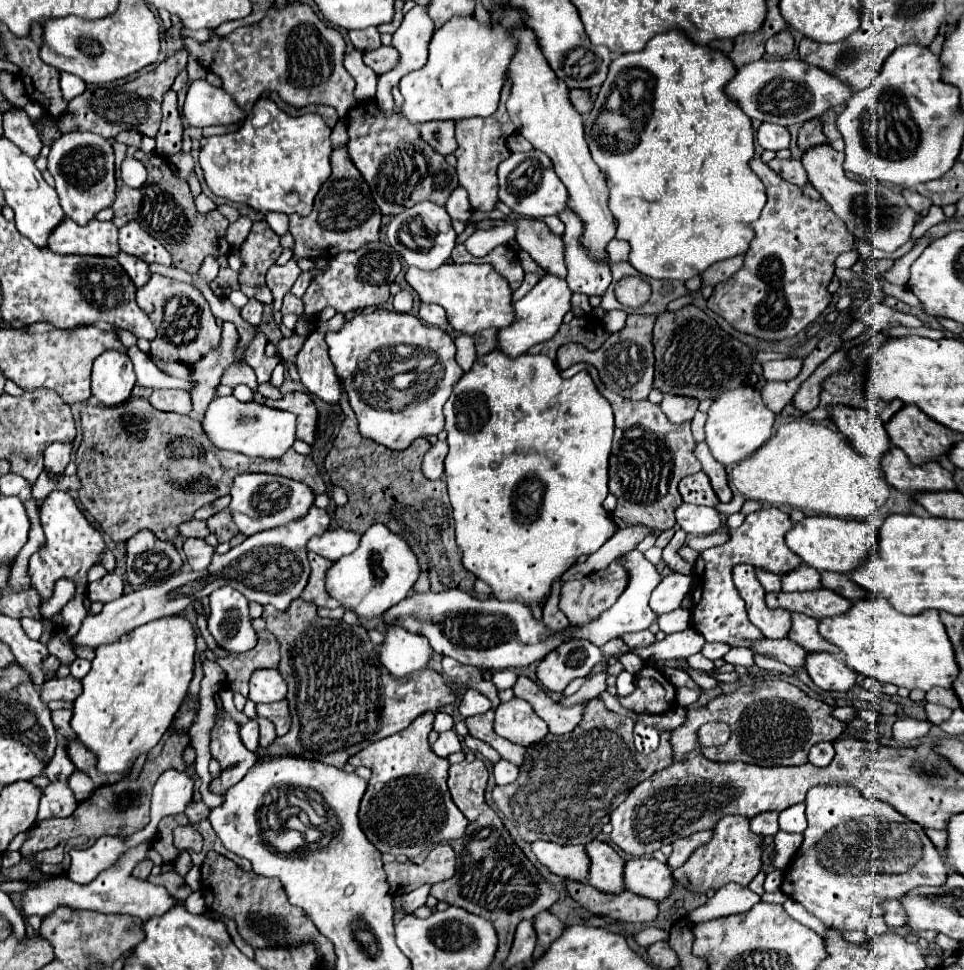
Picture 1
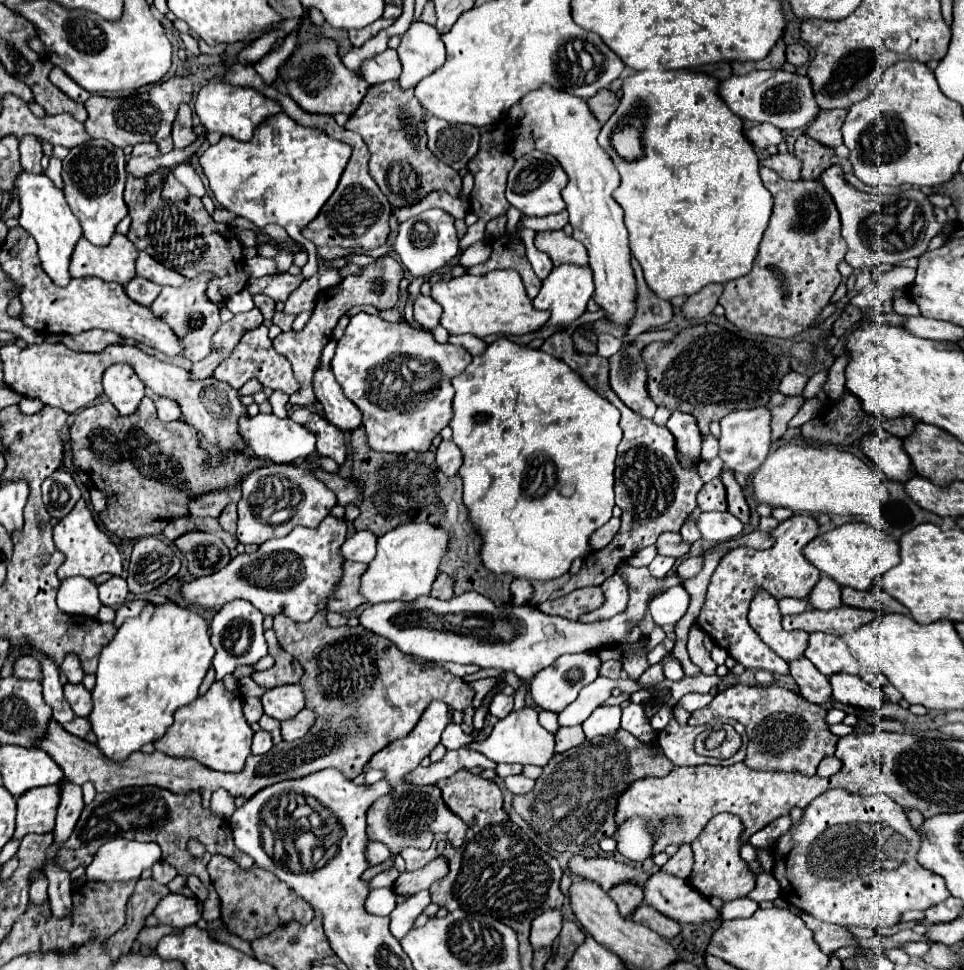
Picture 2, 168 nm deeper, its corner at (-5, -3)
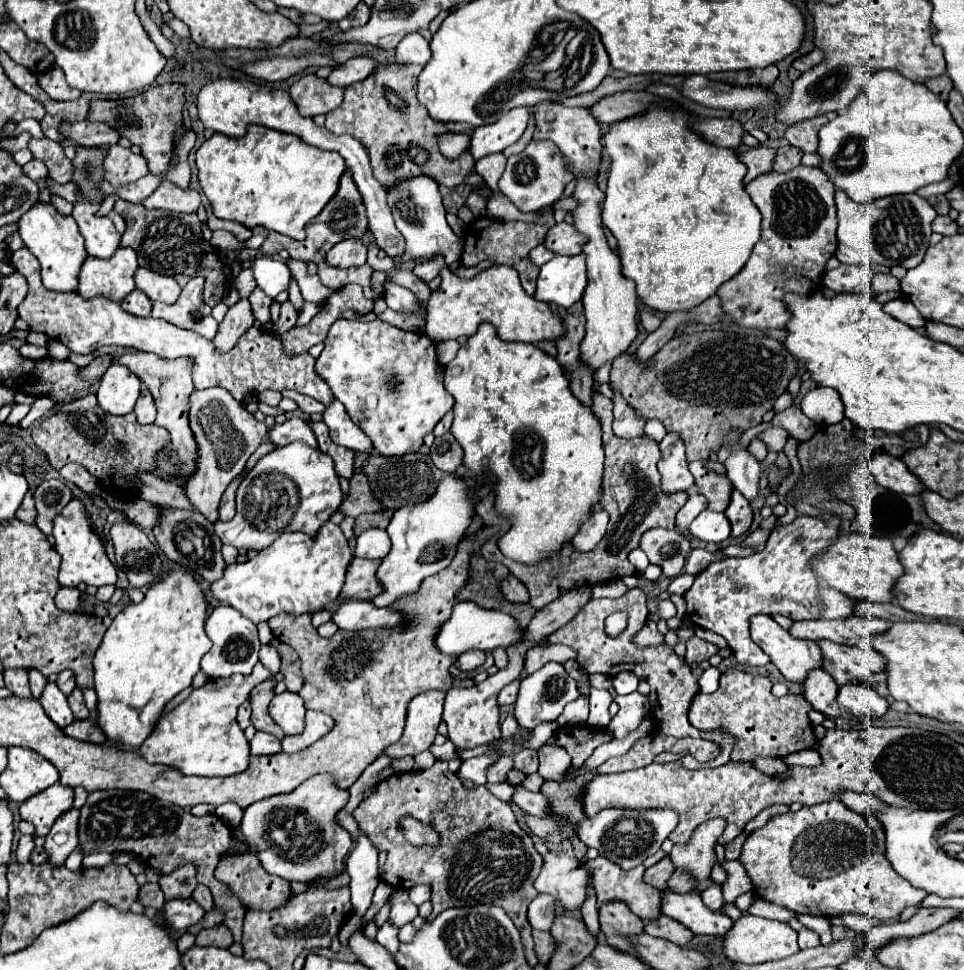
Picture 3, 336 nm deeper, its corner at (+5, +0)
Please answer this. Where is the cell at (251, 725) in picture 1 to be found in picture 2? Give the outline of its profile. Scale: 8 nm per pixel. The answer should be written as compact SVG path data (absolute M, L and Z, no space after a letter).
M265 730L255 732L253 744L251 744L251 752L253 752L253 754L263 754L263 752L267 752L271 746L273 746L273 742L271 742L269 732L265 732Z

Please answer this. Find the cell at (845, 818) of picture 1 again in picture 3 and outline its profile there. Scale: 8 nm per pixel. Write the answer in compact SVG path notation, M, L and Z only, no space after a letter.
M839 799L789 811L785 815L771 817L761 829L755 829L739 855L741 865L753 881L753 891L759 899L777 903L795 913L835 917L843 913L861 913L875 919L897 919L909 905L919 905L927 893L909 885L899 877L889 861L885 861L885 833L881 823L849 811Z

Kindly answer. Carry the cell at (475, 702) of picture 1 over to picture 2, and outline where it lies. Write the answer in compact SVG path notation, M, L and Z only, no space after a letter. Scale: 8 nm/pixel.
M499 692L499 694L493 698L491 706L489 706L489 712L491 712L495 718L503 718L503 716L507 716L511 710L513 710L513 696L505 696L503 692Z

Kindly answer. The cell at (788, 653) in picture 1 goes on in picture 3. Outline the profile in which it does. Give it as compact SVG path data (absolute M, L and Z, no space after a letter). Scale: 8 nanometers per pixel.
M823 669L809 673L803 685L805 699L811 703L813 709L823 713L825 717L841 717L841 709L837 705L837 691L837 683Z

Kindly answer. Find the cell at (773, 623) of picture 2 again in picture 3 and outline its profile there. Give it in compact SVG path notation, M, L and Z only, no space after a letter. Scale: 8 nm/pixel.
M765 615L753 617L753 621L751 621L751 637L771 657L771 663L781 671L781 675L791 683L801 685L807 679L809 671L823 667L823 653L821 653L821 649L819 649L819 645L815 641L801 641L801 639L791 637L791 633L781 629L771 617L765 617Z

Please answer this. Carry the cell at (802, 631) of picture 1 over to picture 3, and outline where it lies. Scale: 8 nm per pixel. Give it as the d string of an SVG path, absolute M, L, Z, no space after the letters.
M817 641L825 653L823 669L835 679L839 687L847 683L865 683L871 675L883 673L887 667L885 657L877 649L863 651L859 647L837 645L831 641Z

